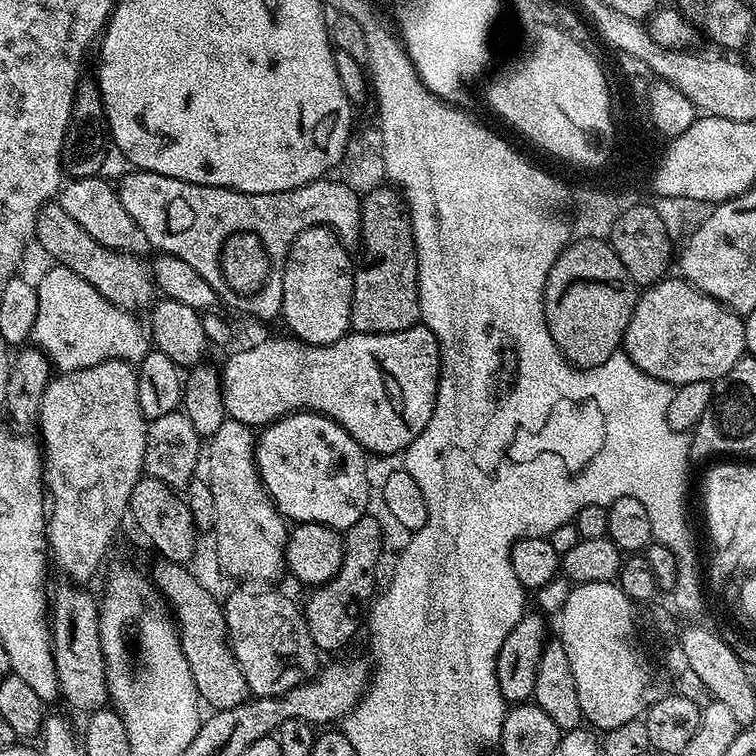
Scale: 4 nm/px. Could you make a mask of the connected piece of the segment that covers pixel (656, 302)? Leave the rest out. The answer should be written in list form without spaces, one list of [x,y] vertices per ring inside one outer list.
[[[665,278],[636,297],[622,351],[650,378],[669,386],[720,380],[746,355],[744,316],[719,304],[689,280]]]

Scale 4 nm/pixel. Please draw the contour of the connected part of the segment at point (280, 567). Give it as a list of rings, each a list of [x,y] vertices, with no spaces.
[[[227,418],[206,448],[206,479],[214,494],[216,560],[236,582],[276,582],[272,580],[286,572],[284,550],[290,528],[260,480],[252,432],[242,421]]]

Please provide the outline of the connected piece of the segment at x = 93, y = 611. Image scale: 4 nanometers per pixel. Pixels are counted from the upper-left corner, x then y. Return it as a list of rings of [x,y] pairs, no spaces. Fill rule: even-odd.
[[[63,582],[50,596],[50,625],[54,668],[60,683],[59,695],[74,709],[91,714],[109,701],[105,660],[101,648],[99,603],[83,587]]]

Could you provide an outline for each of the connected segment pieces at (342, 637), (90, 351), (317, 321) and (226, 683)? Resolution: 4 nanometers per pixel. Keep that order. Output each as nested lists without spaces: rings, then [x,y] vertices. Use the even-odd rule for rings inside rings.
[[[365,514],[354,522],[354,526],[343,529],[344,553],[342,554],[342,566],[334,578],[330,578],[326,583],[313,587],[311,589],[312,597],[309,598],[308,604],[303,605],[304,617],[310,630],[310,638],[314,638],[317,649],[321,653],[336,652],[339,648],[344,648],[356,636],[356,631],[361,631],[365,623],[369,605],[377,595],[376,588],[376,571],[380,568],[380,555],[384,552],[384,528],[378,521],[372,517],[372,514]]]
[[[53,265],[52,269],[46,271],[42,278],[37,279],[36,282],[36,293],[38,294],[38,315],[35,318],[34,330],[32,331],[31,341],[40,349],[40,351],[47,356],[49,363],[61,373],[73,372],[76,369],[88,369],[90,366],[101,364],[108,360],[124,360],[131,364],[138,364],[142,358],[150,350],[150,336],[145,328],[145,325],[140,324],[140,318],[133,313],[126,311],[124,308],[116,307],[113,303],[110,303],[108,299],[102,298],[98,294],[98,290],[95,290],[94,286],[90,282],[86,282],[84,278],[80,278],[78,274],[70,270],[68,267],[62,267],[60,265]]]
[[[325,226],[302,230],[284,259],[284,281],[282,282],[282,320],[288,323],[293,337],[303,340],[306,344],[333,344],[346,335],[352,328],[352,278],[354,275],[354,260],[348,257],[349,249],[343,240]]]
[[[163,558],[150,571],[150,579],[155,591],[166,601],[174,623],[180,634],[182,654],[186,654],[186,662],[190,662],[190,674],[194,674],[196,689],[201,701],[209,704],[209,709],[219,710],[233,708],[245,703],[250,693],[248,683],[242,674],[242,666],[232,653],[228,643],[228,627],[221,601],[212,597],[212,592],[204,584],[196,581],[196,576],[183,564],[175,564]]]

